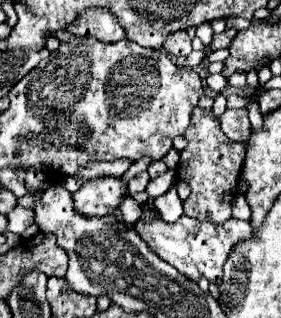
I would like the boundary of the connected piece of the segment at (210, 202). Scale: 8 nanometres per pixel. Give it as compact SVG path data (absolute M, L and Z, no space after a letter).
M199 106L195 108L195 112L191 112L191 124L183 136L187 140L187 146L179 154L177 178L191 186L191 194L183 202L185 216L221 224L231 218L231 206L237 196L237 184L245 160L245 144L229 140L221 132L213 112Z

